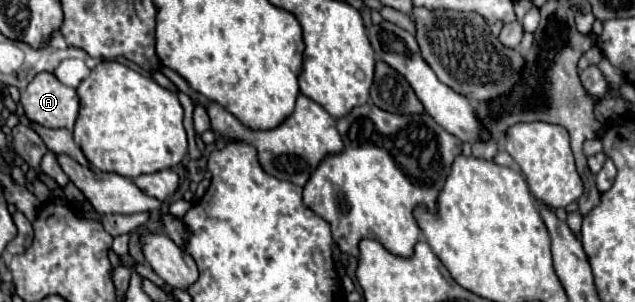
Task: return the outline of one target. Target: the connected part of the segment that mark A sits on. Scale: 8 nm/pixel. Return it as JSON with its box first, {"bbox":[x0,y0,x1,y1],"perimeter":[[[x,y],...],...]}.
{"bbox":[22,72,78,130],"perimeter":[[[40,72],[22,92],[24,114],[30,122],[44,128],[72,130],[78,118],[78,94],[74,88],[64,86],[54,74]]]}

